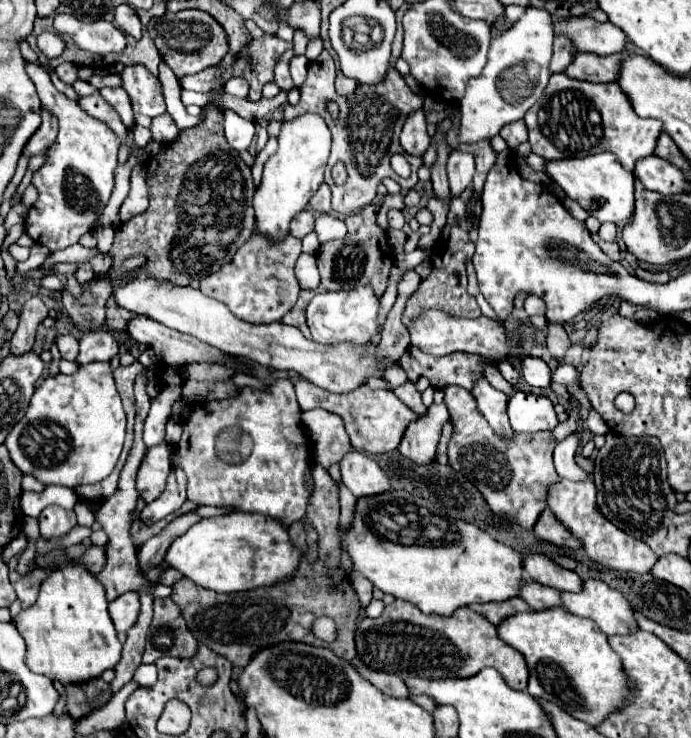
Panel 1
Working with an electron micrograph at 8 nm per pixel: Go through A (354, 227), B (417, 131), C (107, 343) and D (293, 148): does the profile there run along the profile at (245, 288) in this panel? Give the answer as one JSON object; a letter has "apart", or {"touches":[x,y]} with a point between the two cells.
{"A":{"touches":[292,306]},"B":"apart","C":"apart","D":{"touches":[278,243]}}

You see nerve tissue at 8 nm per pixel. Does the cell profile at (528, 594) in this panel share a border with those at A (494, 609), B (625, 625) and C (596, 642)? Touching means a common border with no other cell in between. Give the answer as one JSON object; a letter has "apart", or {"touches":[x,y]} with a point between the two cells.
{"A":{"touches":[525,602]},"B":{"touches":[559,599]},"C":{"touches":[546,608]}}

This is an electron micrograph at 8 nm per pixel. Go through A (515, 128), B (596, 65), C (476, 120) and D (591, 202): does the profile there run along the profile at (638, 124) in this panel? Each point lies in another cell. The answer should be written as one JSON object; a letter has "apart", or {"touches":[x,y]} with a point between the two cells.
{"A":{"touches":[526,127]},"B":{"touches":[586,80]},"C":{"touches":[538,98]},"D":{"touches":[592,154]}}

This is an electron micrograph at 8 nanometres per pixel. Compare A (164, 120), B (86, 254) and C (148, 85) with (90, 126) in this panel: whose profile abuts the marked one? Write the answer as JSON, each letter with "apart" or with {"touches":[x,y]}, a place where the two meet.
{"A":"apart","B":{"touches":[65,247]},"C":"apart"}

